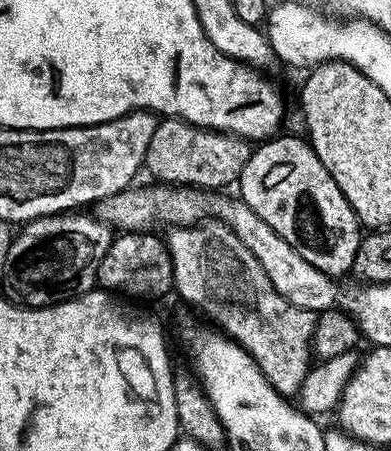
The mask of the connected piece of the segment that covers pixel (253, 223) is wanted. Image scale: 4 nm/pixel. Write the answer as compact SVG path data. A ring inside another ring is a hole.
M149 184L153 186L141 186L119 191L115 196L107 196L96 203L95 214L102 222L106 222L110 228L116 228L121 232L145 232L150 229L152 222L170 222L170 227L192 226L200 223L207 214L214 214L214 219L220 220L251 248L255 260L263 264L263 272L271 280L275 292L283 296L291 304L295 304L304 310L320 312L332 310L337 303L338 283L329 275L319 272L315 264L307 264L287 240L283 240L268 226L240 197L224 198L221 192L206 192L200 188L174 188L169 184Z

